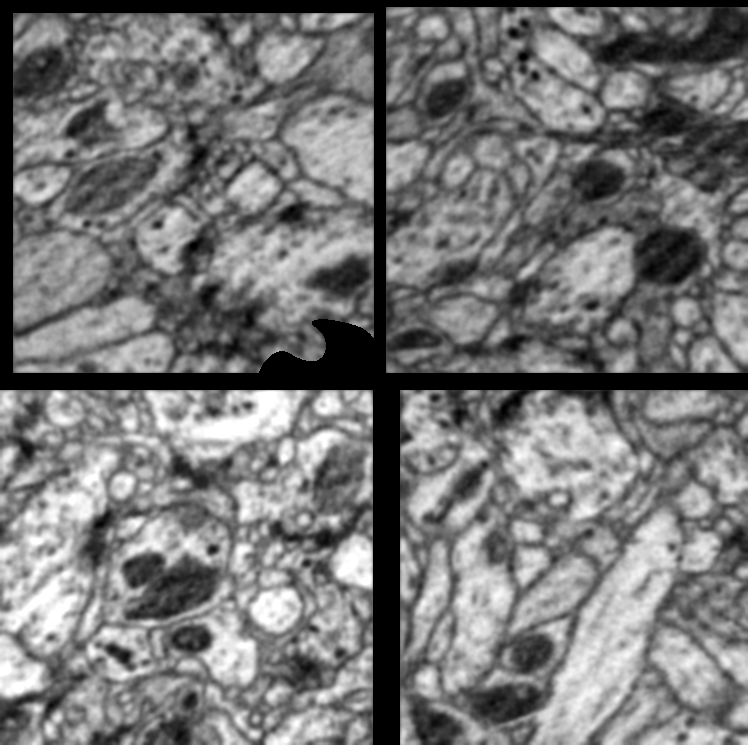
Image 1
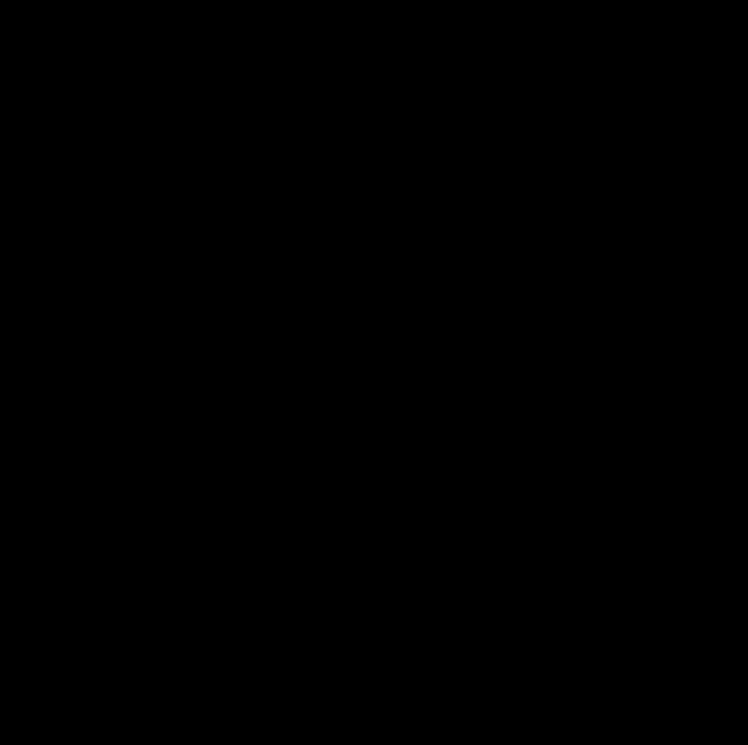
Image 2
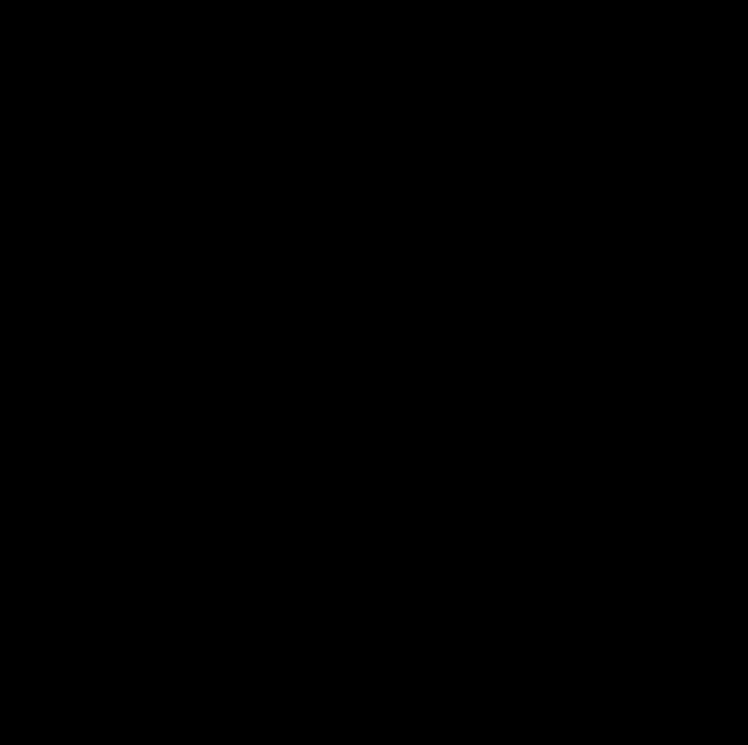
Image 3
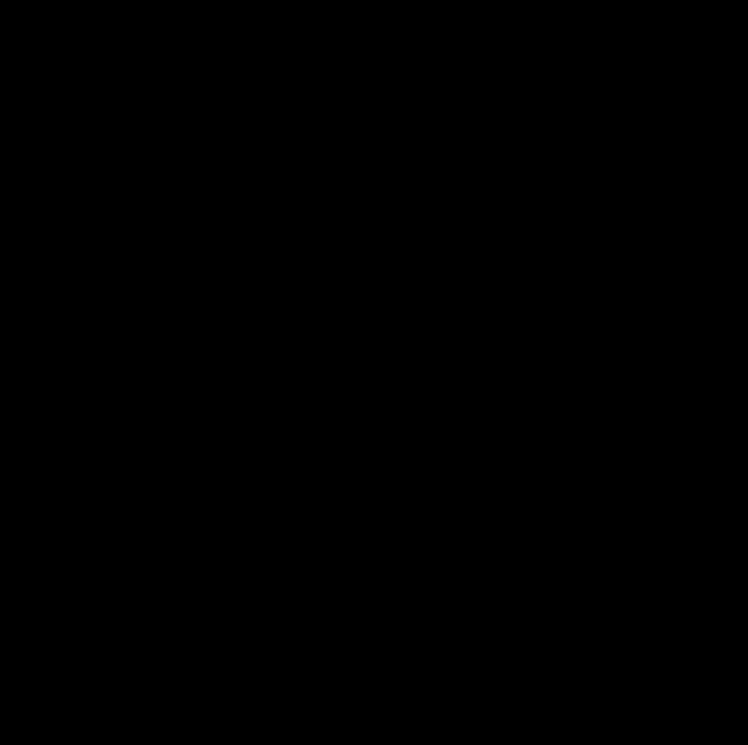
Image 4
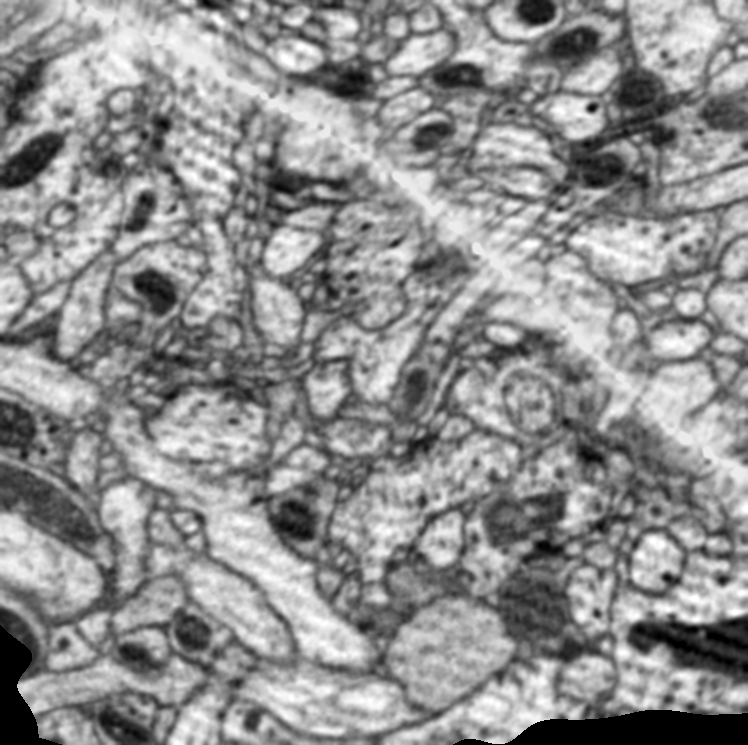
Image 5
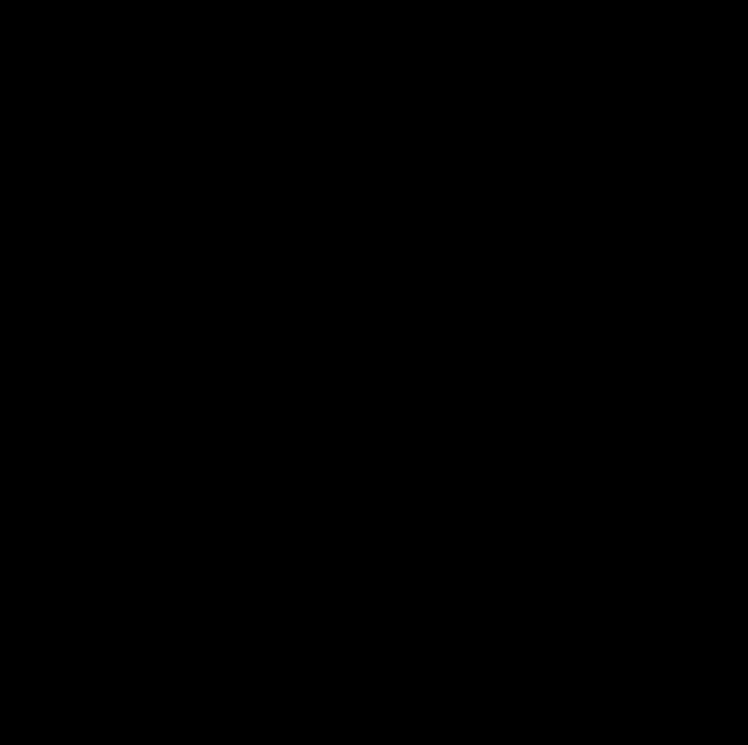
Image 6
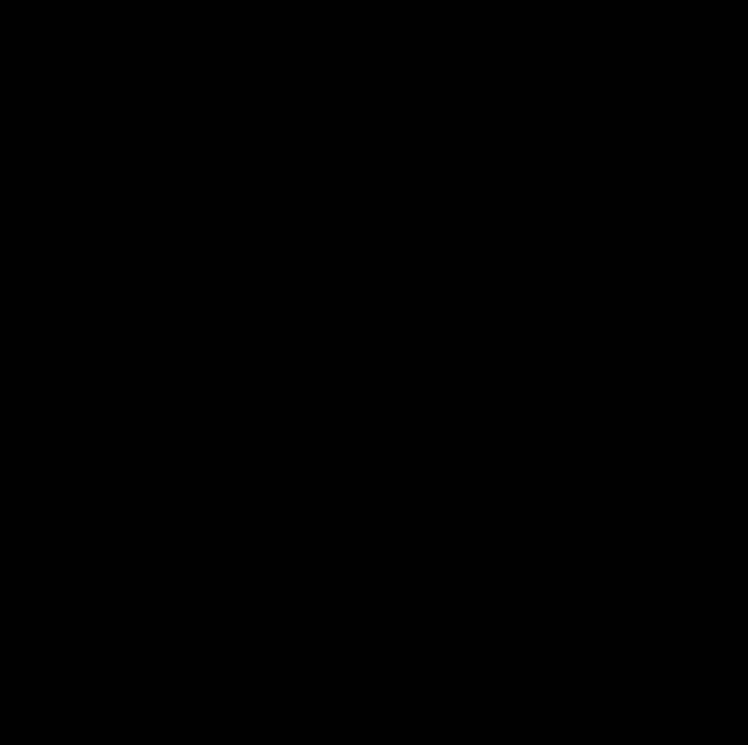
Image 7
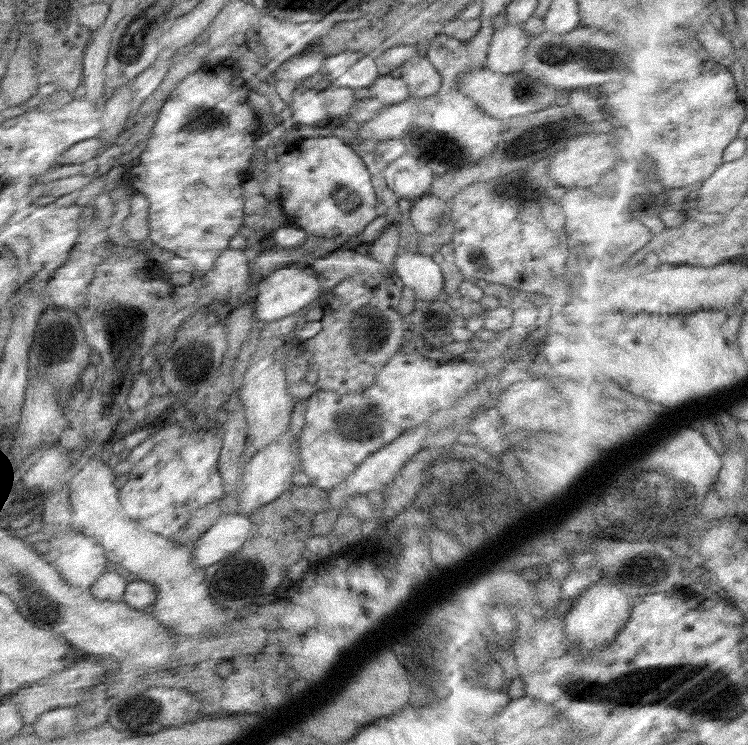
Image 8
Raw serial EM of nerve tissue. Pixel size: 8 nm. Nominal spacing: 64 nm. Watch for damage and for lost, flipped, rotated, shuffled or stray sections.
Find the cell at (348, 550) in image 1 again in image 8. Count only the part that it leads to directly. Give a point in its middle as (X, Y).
(424, 276)

